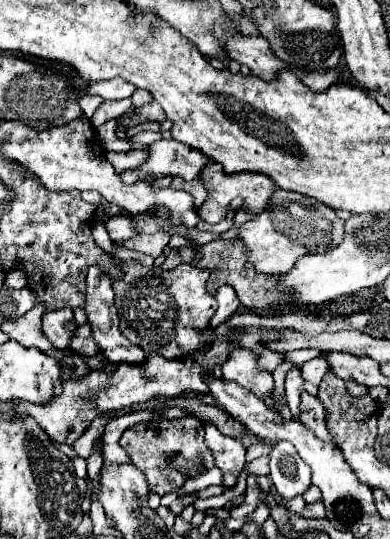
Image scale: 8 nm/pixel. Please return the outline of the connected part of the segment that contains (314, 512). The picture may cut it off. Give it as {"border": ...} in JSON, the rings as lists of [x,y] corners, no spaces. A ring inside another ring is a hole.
{"border":[[[317,500],[313,504],[305,504],[305,510],[301,512],[303,518],[317,518],[317,520],[323,520],[325,518],[325,508],[323,508],[323,502]]]}

